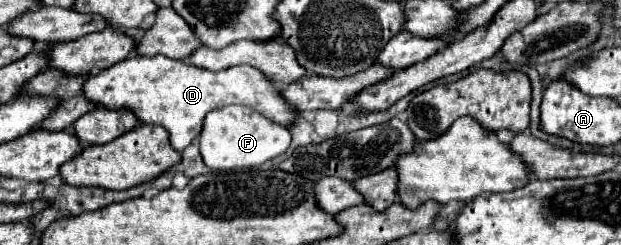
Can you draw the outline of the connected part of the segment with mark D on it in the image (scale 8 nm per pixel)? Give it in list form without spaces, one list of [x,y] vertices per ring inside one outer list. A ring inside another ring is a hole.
[[[131,54],[129,60],[91,76],[85,82],[85,96],[105,108],[129,108],[141,122],[161,124],[169,132],[171,146],[185,150],[203,128],[205,114],[227,106],[241,104],[263,114],[267,120],[275,120],[281,126],[293,126],[301,116],[291,104],[285,104],[279,88],[263,72],[253,66],[233,66],[227,70],[211,72],[197,68],[183,60],[171,60],[167,56],[141,56]]]

